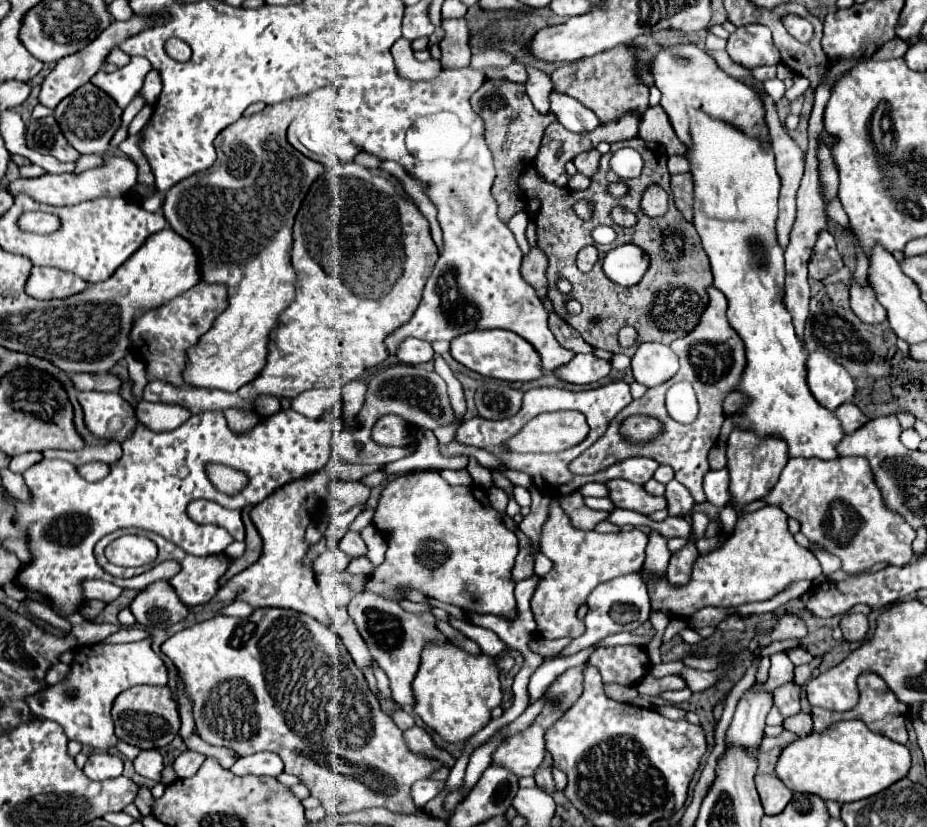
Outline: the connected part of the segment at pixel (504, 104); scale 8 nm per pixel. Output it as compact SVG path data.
M488 79L484 85L472 95L470 99L472 109L482 117L484 121L484 139L488 143L488 149L492 151L494 165L496 165L496 179L492 185L492 197L498 203L498 217L500 221L508 221L514 213L520 211L520 201L526 201L526 195L518 187L518 177L522 171L526 171L534 161L542 133L556 120L554 113L538 113L524 93L522 83L514 83L508 79Z

